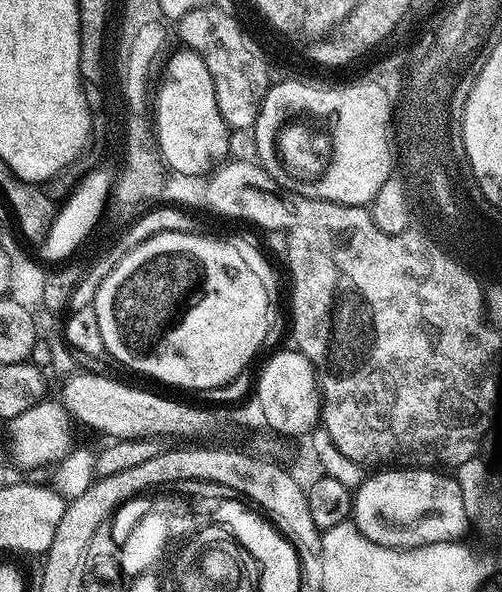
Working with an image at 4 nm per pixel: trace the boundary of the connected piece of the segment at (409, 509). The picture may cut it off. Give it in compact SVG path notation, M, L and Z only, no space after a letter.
M393 467L368 474L363 483L353 491L350 518L356 529L369 537L369 541L398 551L421 545L458 543L468 538L467 530L472 530L473 527L470 517L466 515L461 485L456 476L430 467Z

